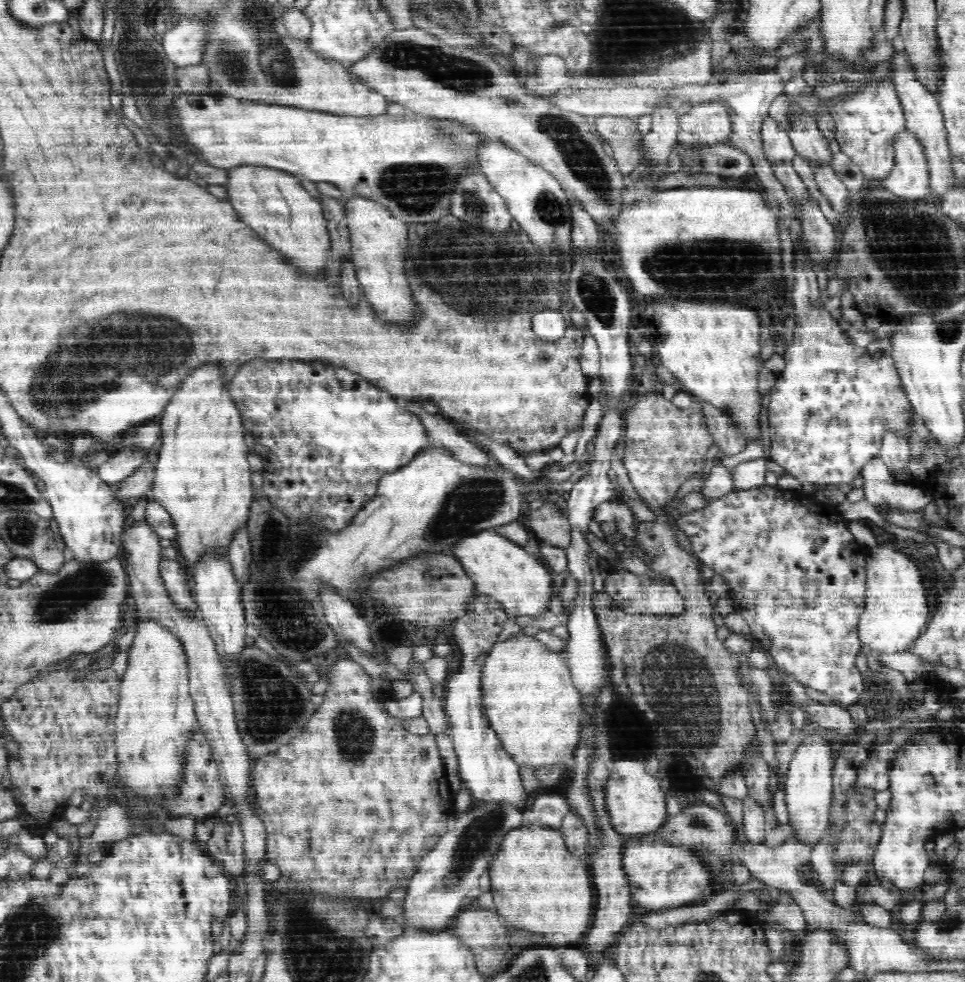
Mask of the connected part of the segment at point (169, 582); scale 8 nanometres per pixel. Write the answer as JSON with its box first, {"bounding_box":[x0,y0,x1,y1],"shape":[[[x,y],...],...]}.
{"bounding_box":[159,558,198,612],"shape":[[[162,558],[159,562],[159,572],[170,600],[182,612],[198,612],[197,602],[194,601],[193,591],[190,589],[188,570],[176,560]]]}

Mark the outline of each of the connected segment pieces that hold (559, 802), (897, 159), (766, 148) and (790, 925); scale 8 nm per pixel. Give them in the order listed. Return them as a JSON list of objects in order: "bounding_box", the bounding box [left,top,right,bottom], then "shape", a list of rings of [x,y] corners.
[{"bounding_box":[523,794,568,829],"shape":[[[539,794],[534,804],[526,810],[523,820],[525,824],[540,824],[542,827],[558,829],[568,812],[566,798],[558,794]]]},{"bounding_box":[881,129,930,200],"shape":[[[906,129],[893,144],[894,168],[881,186],[900,197],[930,200],[930,174],[922,143]]]},{"bounding_box":[761,116,796,163],"shape":[[[770,116],[766,118],[761,126],[761,139],[763,151],[768,162],[777,163],[780,160],[792,160],[796,156],[794,145],[788,140],[789,134],[778,125],[778,121]]]},{"bounding_box":[766,891,808,936],"shape":[[[781,891],[780,897],[775,901],[774,906],[769,908],[766,918],[768,923],[781,924],[789,936],[796,930],[808,930],[804,911],[792,899],[790,893],[786,893],[786,891]]]}]

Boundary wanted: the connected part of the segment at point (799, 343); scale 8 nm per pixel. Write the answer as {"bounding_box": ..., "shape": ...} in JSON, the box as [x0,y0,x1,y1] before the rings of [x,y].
{"bounding_box":[765,237,912,487],"shape":[[[803,237],[793,252],[793,305],[796,330],[793,330],[794,346],[782,350],[786,361],[784,370],[777,374],[774,386],[765,401],[768,408],[771,460],[805,485],[825,484],[829,487],[845,482],[851,483],[860,476],[862,466],[881,450],[882,437],[890,429],[906,434],[912,418],[911,402],[900,388],[900,377],[893,356],[872,360],[864,348],[850,344],[848,336],[838,328],[830,314],[819,306],[820,288],[816,281],[816,270],[806,253]]]}

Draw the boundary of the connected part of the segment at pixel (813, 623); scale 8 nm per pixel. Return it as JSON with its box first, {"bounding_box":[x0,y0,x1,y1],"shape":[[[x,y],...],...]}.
{"bounding_box":[676,484,869,707],"shape":[[[764,484],[748,490],[738,489],[730,492],[726,496],[710,500],[701,510],[676,516],[676,519],[680,531],[686,533],[688,539],[690,539],[693,553],[698,557],[698,560],[708,565],[716,574],[726,580],[728,587],[731,589],[729,596],[735,604],[735,611],[740,612],[746,620],[746,624],[750,626],[753,640],[761,650],[772,656],[772,660],[774,660],[779,670],[794,676],[802,686],[808,686],[808,688],[823,692],[840,706],[847,707],[862,701],[867,683],[856,667],[856,659],[861,652],[860,644],[862,644],[860,637],[858,637],[858,620],[865,608],[866,565],[869,549],[864,544],[858,544],[850,533],[851,522],[843,517],[842,510],[816,500],[808,490],[786,490],[778,485],[769,486]]]}

